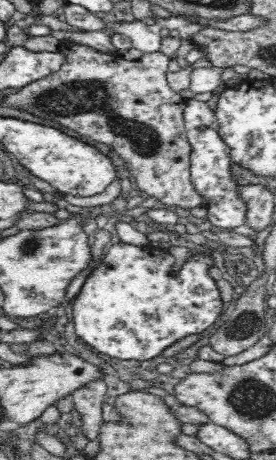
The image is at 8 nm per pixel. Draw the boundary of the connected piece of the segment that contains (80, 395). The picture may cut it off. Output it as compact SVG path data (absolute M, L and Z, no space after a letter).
M95 380L74 390L72 394L74 408L82 418L82 432L89 440L97 438L99 428L104 422L101 406L103 406L103 395L106 390L105 380Z

